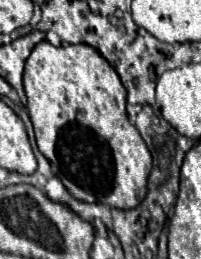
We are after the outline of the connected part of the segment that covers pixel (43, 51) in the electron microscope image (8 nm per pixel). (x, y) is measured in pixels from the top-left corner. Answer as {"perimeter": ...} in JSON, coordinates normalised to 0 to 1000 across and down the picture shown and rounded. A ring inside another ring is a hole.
{"perimeter":[[[199,162],[119,263],[119,347],[139,371],[139,440],[169,479],[189,579],[259,633],[269,680],[308,695],[358,764],[438,788],[527,788],[587,811],[657,811],[716,780],[736,749],[736,680],[756,656],[756,602],[627,440],[627,347],[577,270],[428,170],[308,170],[259,178]]]}

